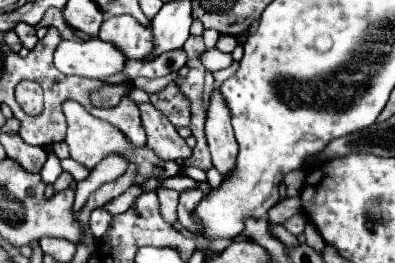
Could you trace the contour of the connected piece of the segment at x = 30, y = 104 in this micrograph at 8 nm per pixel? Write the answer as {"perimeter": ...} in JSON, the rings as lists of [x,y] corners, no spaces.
{"perimeter":[[[22,81],[16,87],[16,101],[20,103],[25,112],[34,111],[34,116],[42,113],[42,89],[34,81]]]}

